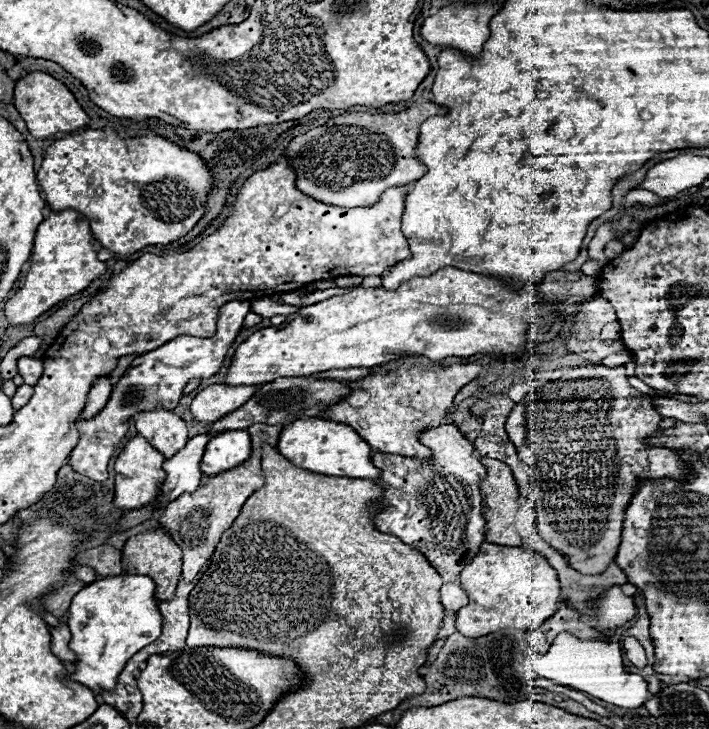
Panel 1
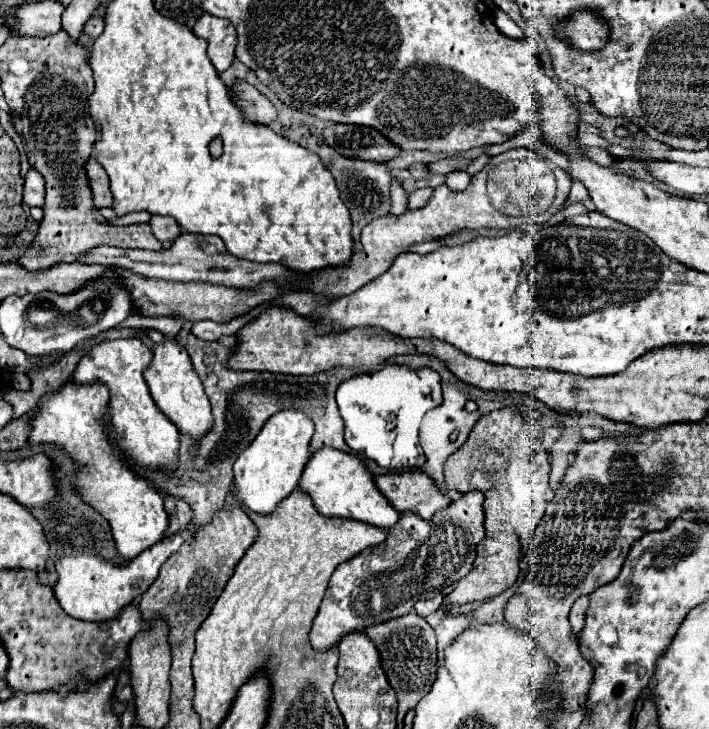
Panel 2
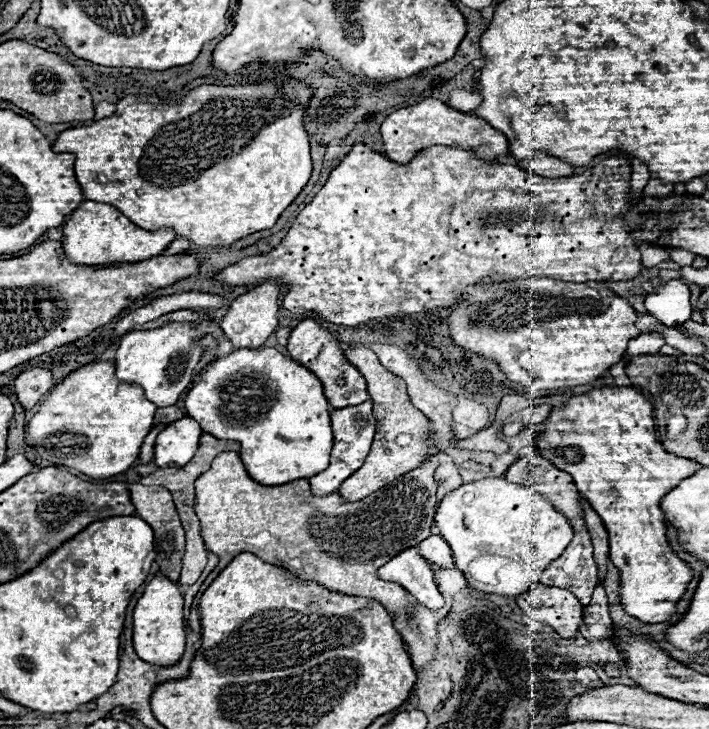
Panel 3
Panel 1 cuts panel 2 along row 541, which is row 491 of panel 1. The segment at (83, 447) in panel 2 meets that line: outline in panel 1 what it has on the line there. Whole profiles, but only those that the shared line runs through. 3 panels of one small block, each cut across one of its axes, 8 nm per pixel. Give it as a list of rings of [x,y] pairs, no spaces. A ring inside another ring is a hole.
[[[142,436],[130,438],[114,464],[114,470],[116,470],[114,506],[120,510],[132,510],[132,508],[142,508],[142,506],[150,504],[152,500],[156,500],[156,496],[164,484],[164,478],[166,478],[166,472],[162,470],[164,460],[166,458],[156,448],[152,448]]]

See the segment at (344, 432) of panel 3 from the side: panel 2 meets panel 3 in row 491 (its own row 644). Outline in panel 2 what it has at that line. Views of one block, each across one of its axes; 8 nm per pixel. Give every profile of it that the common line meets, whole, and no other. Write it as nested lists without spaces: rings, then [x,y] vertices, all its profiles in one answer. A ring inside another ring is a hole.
[[[468,492],[462,494],[460,500],[452,502],[450,508],[444,512],[438,512],[430,522],[422,520],[420,516],[412,514],[402,514],[400,520],[394,524],[392,530],[388,530],[386,540],[380,546],[370,546],[362,550],[358,556],[354,556],[348,562],[342,562],[336,572],[330,578],[326,596],[320,604],[320,610],[314,618],[312,630],[310,630],[310,642],[312,648],[318,652],[328,652],[330,648],[338,646],[338,642],[354,632],[354,630],[364,630],[370,624],[378,622],[388,622],[400,616],[406,616],[414,612],[414,604],[418,600],[428,600],[434,594],[442,592],[444,586],[456,584],[460,578],[466,576],[466,572],[472,568],[474,556],[476,556],[476,546],[484,538],[484,496],[480,492]]]

